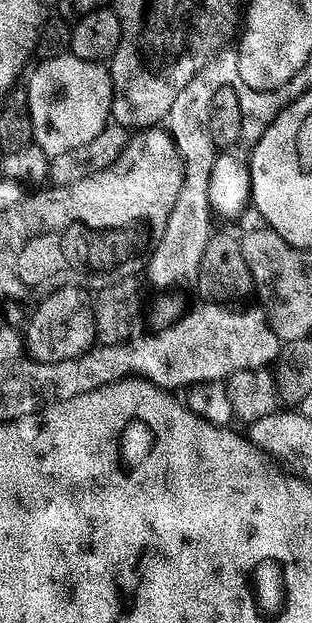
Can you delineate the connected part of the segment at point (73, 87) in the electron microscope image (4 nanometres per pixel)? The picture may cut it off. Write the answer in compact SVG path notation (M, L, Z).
M65 51L43 58L40 66L27 74L28 106L33 142L49 158L74 151L110 124L112 115L112 74L107 64L87 61Z

